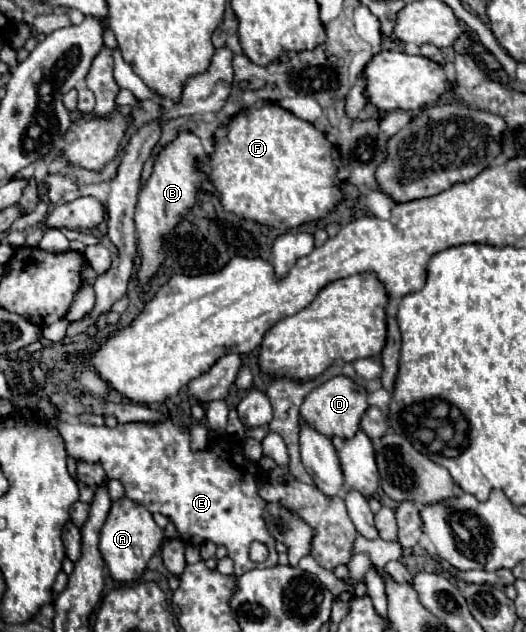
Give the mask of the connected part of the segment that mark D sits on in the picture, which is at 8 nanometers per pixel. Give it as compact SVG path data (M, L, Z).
M337 376L337 378L331 378L327 380L325 384L321 384L319 388L315 388L307 398L305 402L301 404L299 408L299 416L301 420L315 428L317 432L321 432L323 436L327 436L329 440L331 438L341 438L341 440L347 440L351 436L355 436L355 432L359 430L359 420L361 416L365 414L367 410L367 396L365 392L359 392L359 388L355 386L355 382L347 376Z

